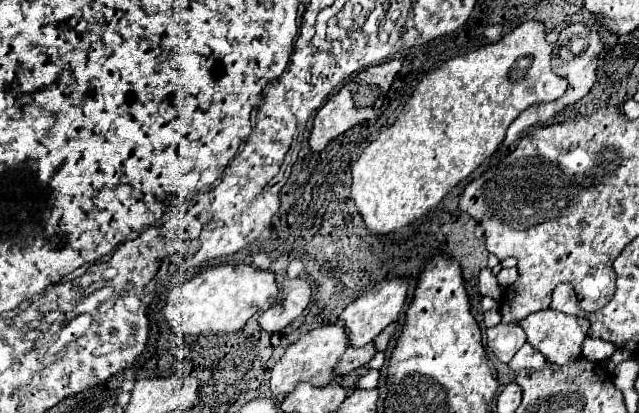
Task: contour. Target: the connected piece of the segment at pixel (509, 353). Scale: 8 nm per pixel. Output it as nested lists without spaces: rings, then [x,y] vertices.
[[[496,325],[486,331],[488,335],[488,347],[490,351],[502,361],[510,363],[512,357],[518,353],[518,349],[526,343],[526,333],[520,325]]]

